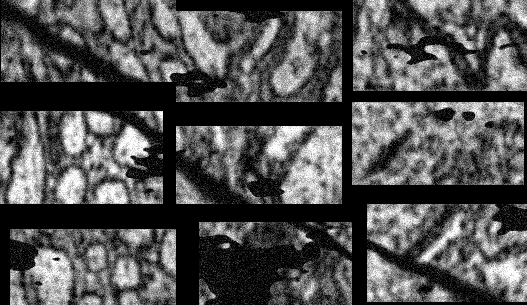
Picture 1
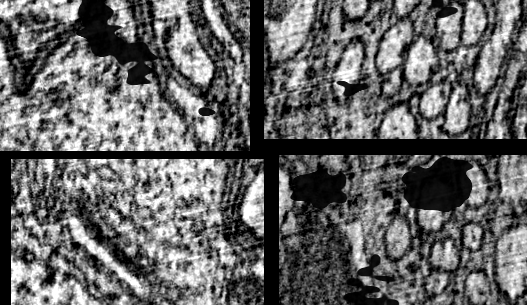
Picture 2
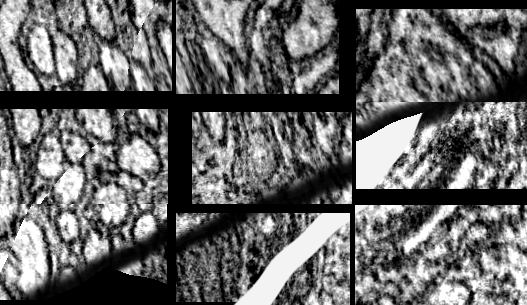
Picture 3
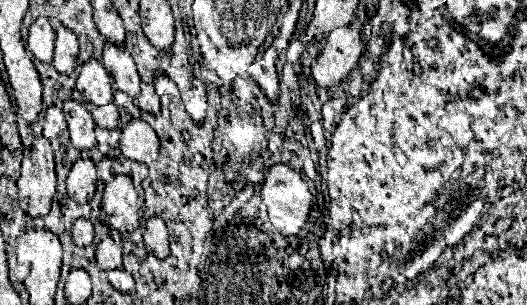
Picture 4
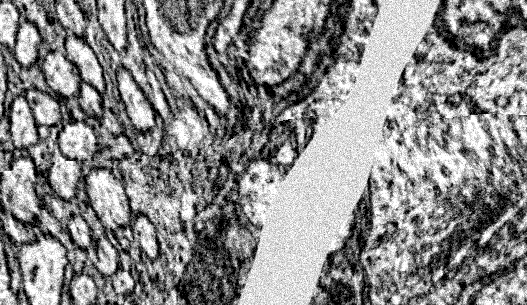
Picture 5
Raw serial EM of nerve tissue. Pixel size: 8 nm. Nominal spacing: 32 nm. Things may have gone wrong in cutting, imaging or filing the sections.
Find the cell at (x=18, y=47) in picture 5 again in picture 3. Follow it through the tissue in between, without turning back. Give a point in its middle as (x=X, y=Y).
(x=65, y=51)

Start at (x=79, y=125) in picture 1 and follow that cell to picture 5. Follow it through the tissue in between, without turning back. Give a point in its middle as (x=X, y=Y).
(x=25, y=132)

